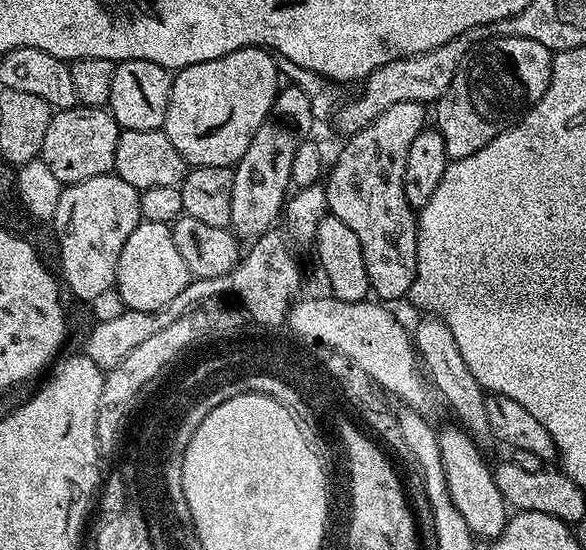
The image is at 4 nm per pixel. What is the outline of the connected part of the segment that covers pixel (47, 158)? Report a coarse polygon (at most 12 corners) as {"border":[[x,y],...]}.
{"border":[[61,108],[41,159],[60,184],[114,173],[107,108]]}

